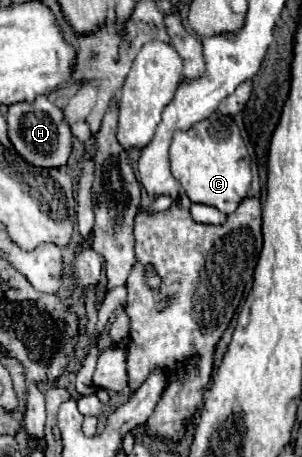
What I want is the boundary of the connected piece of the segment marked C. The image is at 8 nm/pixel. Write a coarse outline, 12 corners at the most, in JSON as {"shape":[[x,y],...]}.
{"shape":[[214,112],[170,144],[192,202],[232,214],[250,156],[232,116]]}

